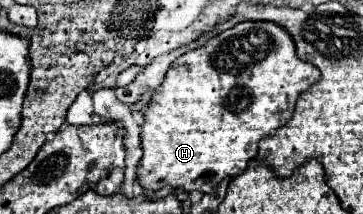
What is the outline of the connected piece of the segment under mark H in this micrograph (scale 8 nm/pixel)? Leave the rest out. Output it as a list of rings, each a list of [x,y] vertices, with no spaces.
[[[246,20],[246,22],[238,22],[236,26],[212,36],[204,46],[196,48],[196,50],[190,50],[186,52],[184,56],[180,56],[172,66],[170,66],[170,72],[166,72],[164,76],[164,82],[160,84],[160,88],[154,92],[152,100],[150,100],[150,106],[148,106],[148,112],[144,114],[144,126],[142,126],[142,150],[144,150],[144,156],[140,160],[140,166],[138,166],[138,180],[142,184],[142,188],[148,188],[148,190],[160,190],[160,188],[182,188],[186,192],[192,192],[192,190],[198,190],[202,194],[210,194],[212,190],[216,190],[216,186],[224,180],[224,178],[234,178],[238,174],[242,174],[248,166],[248,162],[258,154],[258,142],[264,138],[264,136],[272,136],[272,132],[276,132],[278,128],[282,128],[290,118],[292,118],[292,112],[294,112],[294,106],[296,106],[296,100],[300,98],[300,94],[304,90],[308,90],[312,84],[316,84],[320,80],[320,70],[314,66],[314,64],[308,64],[304,60],[300,60],[296,56],[296,44],[292,42],[292,36],[288,34],[288,30],[284,30],[282,26],[278,24],[272,24],[272,22],[252,22],[252,20]]]

